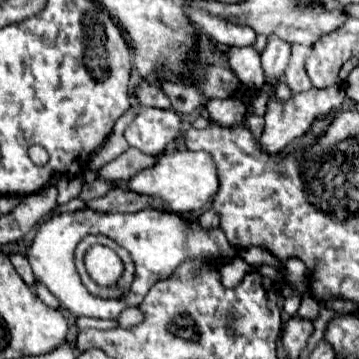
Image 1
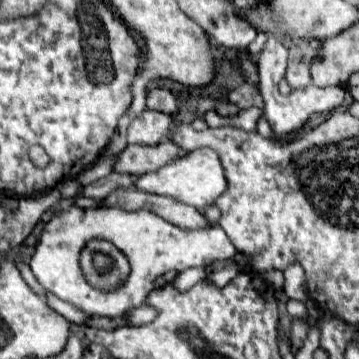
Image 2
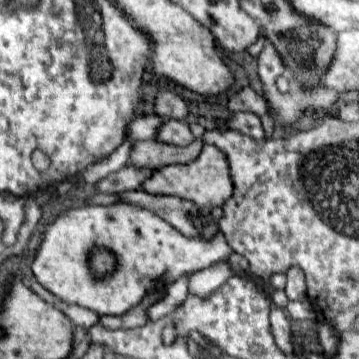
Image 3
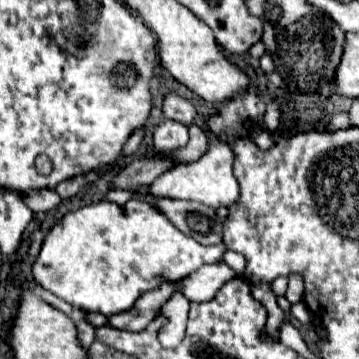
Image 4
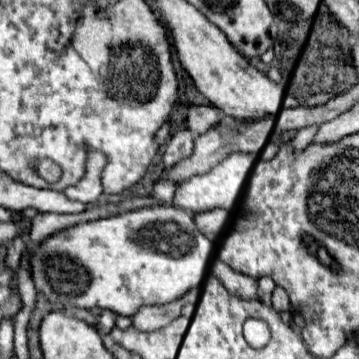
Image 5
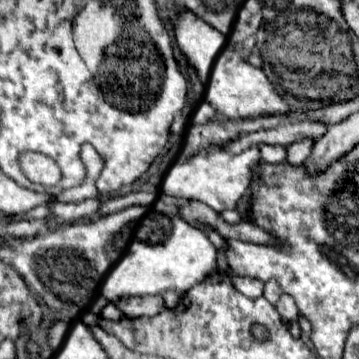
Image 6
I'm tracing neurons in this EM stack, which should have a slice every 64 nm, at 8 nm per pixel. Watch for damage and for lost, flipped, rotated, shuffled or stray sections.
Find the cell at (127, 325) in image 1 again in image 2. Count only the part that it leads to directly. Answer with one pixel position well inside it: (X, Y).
(146, 314)

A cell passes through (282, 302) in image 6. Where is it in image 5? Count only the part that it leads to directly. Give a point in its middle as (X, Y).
(281, 300)

